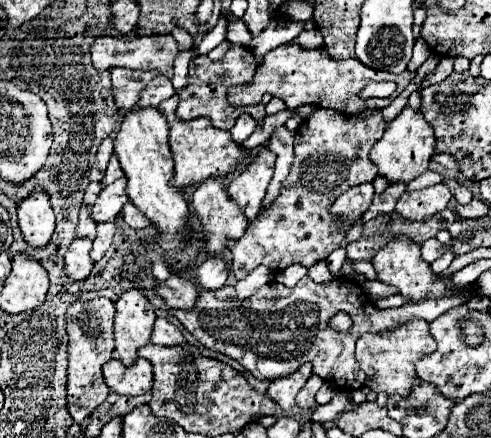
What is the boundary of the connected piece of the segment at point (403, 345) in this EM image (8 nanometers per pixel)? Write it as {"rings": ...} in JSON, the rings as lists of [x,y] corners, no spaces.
{"rings":[[[410,320],[408,324],[384,332],[384,334],[364,334],[356,342],[356,360],[360,362],[360,368],[366,372],[366,388],[370,392],[384,392],[384,394],[400,394],[402,398],[408,398],[412,392],[416,376],[416,360],[422,356],[428,356],[436,350],[436,340],[430,336],[428,322],[424,320]]]}

